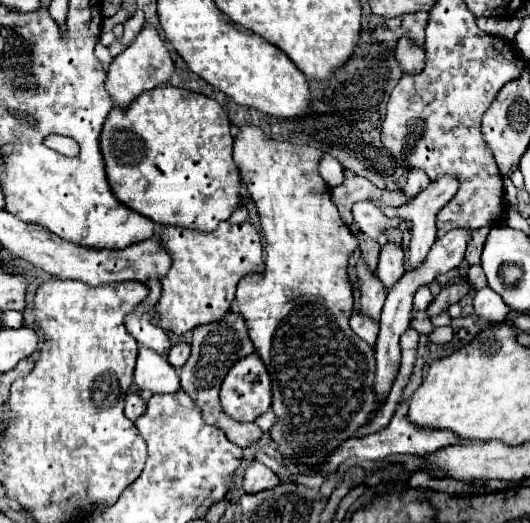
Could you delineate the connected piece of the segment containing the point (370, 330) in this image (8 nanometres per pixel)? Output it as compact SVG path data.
M353 314L349 324L351 324L351 330L353 330L361 340L365 340L369 346L375 344L377 332L379 332L379 324L377 324L377 322L371 322L369 318L359 318L359 314Z

